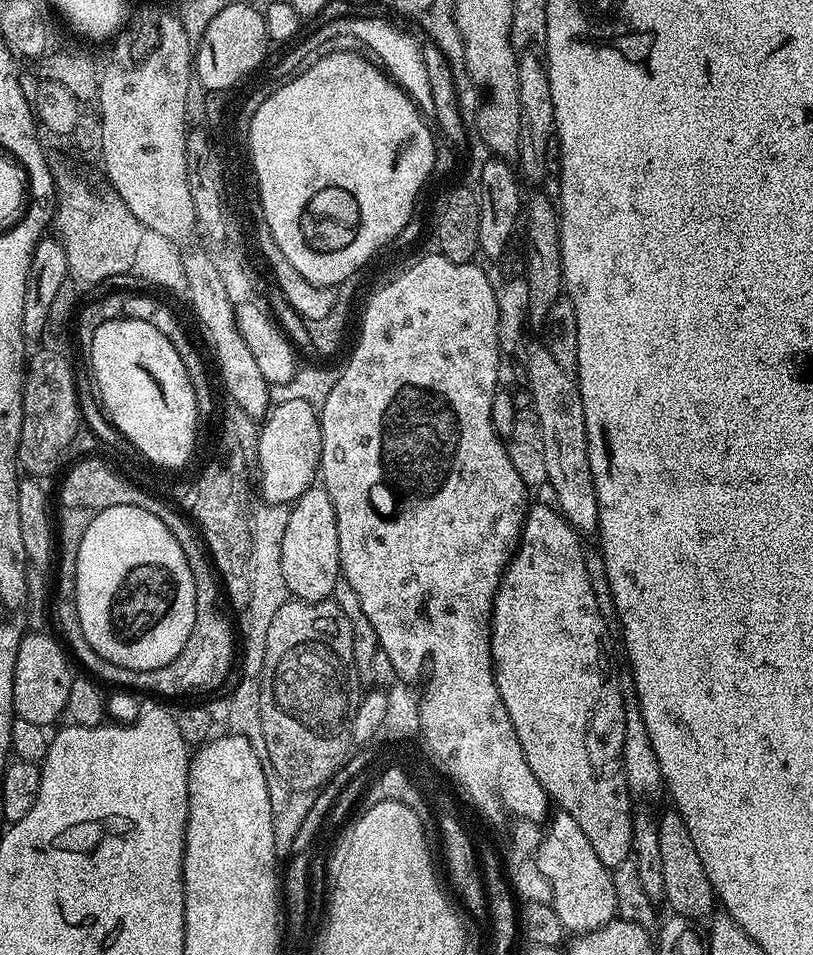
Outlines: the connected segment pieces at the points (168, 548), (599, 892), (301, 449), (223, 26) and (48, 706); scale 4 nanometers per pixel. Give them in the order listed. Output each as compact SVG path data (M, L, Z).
M135 503L97 511L85 530L77 556L76 609L86 642L110 663L130 670L158 670L158 666L174 662L182 654L190 630L194 630L196 617L194 578L174 534Z
M557 811L551 820L538 854L540 871L548 878L552 888L551 905L565 931L572 934L596 932L617 915L619 895L615 879L599 861L586 834L582 833L578 822L570 814Z
M287 398L290 402L290 438L274 438L268 440L268 452L262 456L254 456L255 467L260 467L260 500L265 504L282 504L291 506L298 497L317 483L320 471L320 455L322 454L322 430L318 408L302 398Z
M245 2L226 6L212 18L204 36L195 45L194 76L209 93L224 92L232 87L235 89L243 76L250 75L263 62L268 48L270 41L266 34L263 11L259 7L251 8Z
M29 631L22 638L22 642L18 646L18 658L14 662L14 690L12 691L12 706L15 715L26 722L45 726L51 726L60 715L61 717L65 715L70 686L74 679L74 672L68 665L69 657L66 655L61 641L57 637L56 641L54 637L48 635L47 631Z

